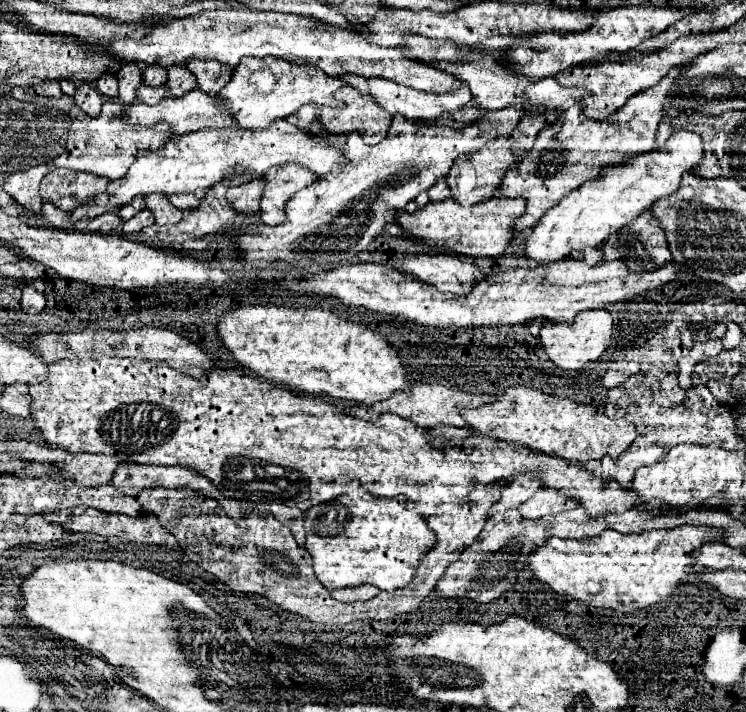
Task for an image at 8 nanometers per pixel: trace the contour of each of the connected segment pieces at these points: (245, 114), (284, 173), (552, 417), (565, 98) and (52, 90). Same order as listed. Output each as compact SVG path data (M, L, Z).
M244 58L236 66L232 80L220 90L230 106L230 114L242 128L268 128L278 118L288 118L298 112L302 104L320 104L334 108L334 92L342 86L340 78L326 76L320 68L308 64L296 64L280 58Z
M284 164L280 168L270 168L264 178L268 180L268 186L260 200L262 222L276 226L284 222L284 204L304 186L312 184L316 174L300 164Z
M510 386L498 400L482 404L474 410L464 410L462 416L476 434L486 434L496 440L516 444L522 442L536 452L576 462L586 462L594 458L600 460L606 454L616 458L636 438L636 428L626 418L608 418L600 414L594 406L544 394L542 390L530 386Z
M556 76L530 82L524 90L524 100L528 100L532 106L554 106L556 112L564 110L564 106L570 102L580 102L580 96L584 94L578 88L562 86Z
M46 80L46 82L40 82L36 86L32 86L36 90L36 94L40 96L60 96L62 90L60 90L60 84L54 82L54 80Z

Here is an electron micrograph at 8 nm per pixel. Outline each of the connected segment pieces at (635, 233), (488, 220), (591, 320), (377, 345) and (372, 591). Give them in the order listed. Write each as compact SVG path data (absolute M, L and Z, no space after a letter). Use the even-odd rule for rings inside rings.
M650 212L640 214L624 232L616 236L616 244L614 234L602 242L604 260L624 258L634 272L660 268L672 258L666 232Z
M446 198L442 202L428 202L416 212L400 212L398 224L432 250L466 254L466 256L500 256L512 242L514 230L514 200L512 198L490 198L474 206L456 204Z
M586 310L580 312L572 324L560 324L552 320L544 320L540 328L540 342L548 354L548 358L564 370L582 370L588 362L598 360L606 348L610 346L614 330L614 320L608 310Z
M240 306L226 312L218 320L218 338L224 348L234 354L250 374L260 380L284 384L286 388L306 396L332 396L340 400L354 400L362 404L374 404L386 400L396 390L406 390L410 384L408 372L402 366L390 344L374 330L348 318L338 318L334 312L320 308L288 308L288 306Z
M356 586L356 588L336 588L336 590L330 590L330 596L334 600L340 600L340 602L366 602L370 598L374 598L380 590L374 588L374 586Z

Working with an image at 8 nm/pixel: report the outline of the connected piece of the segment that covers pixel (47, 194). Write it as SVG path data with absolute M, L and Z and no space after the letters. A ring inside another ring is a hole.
M66 168L52 170L40 182L40 198L52 202L56 208L70 212L72 208L84 204L94 194L104 192L108 182L90 172L72 172Z

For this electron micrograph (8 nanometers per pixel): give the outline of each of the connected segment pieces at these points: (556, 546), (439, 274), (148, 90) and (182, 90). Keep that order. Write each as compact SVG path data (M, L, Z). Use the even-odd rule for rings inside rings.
M692 526L650 530L644 534L604 530L602 534L584 540L550 538L544 546L534 550L528 562L534 576L550 584L558 594L572 596L594 608L634 612L672 596L672 590L676 590L684 582L684 576L694 568L696 560L690 554L706 540L720 542L720 532L716 532L716 528Z
M406 254L402 272L434 286L440 292L468 294L476 280L486 278L474 264L464 262L460 256L448 254Z
M140 84L138 92L136 92L136 100L144 102L144 104L158 104L166 94L164 86L148 86L148 84Z
M172 66L168 68L168 82L166 86L174 96L184 96L192 88L196 88L196 76L184 68L184 66Z

